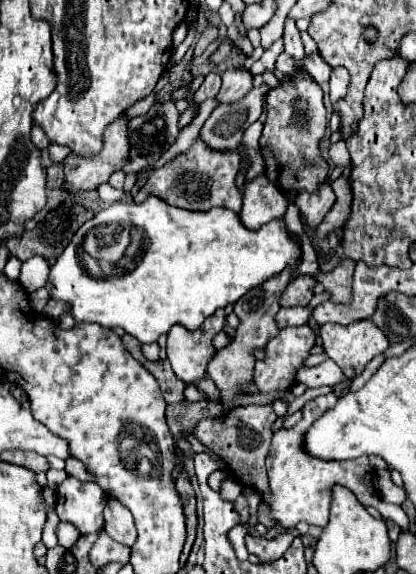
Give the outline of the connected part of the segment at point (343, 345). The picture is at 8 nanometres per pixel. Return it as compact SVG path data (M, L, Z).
M355 320L347 328L339 324L323 324L321 340L327 356L345 372L347 378L355 378L363 372L365 364L383 354L389 346L383 330L373 320Z

